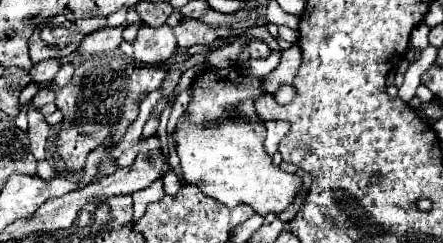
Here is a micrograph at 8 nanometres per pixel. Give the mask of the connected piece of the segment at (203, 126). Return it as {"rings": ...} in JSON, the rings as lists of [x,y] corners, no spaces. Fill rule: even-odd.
{"rings":[[[232,68],[232,78],[220,78],[218,72],[204,70],[192,82],[190,104],[170,132],[170,138],[186,182],[196,184],[204,194],[220,200],[228,208],[244,202],[260,216],[266,216],[268,212],[280,214],[286,210],[300,188],[300,178],[282,172],[272,164],[272,156],[266,154],[262,146],[266,138],[264,122],[228,112],[230,106],[238,106],[244,100],[256,100],[262,94],[262,78],[258,76],[244,76],[240,70]]]}

